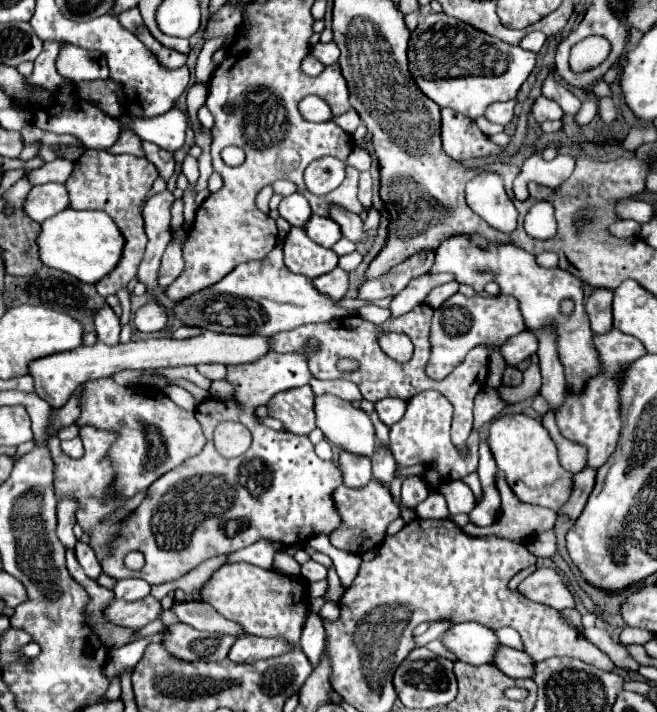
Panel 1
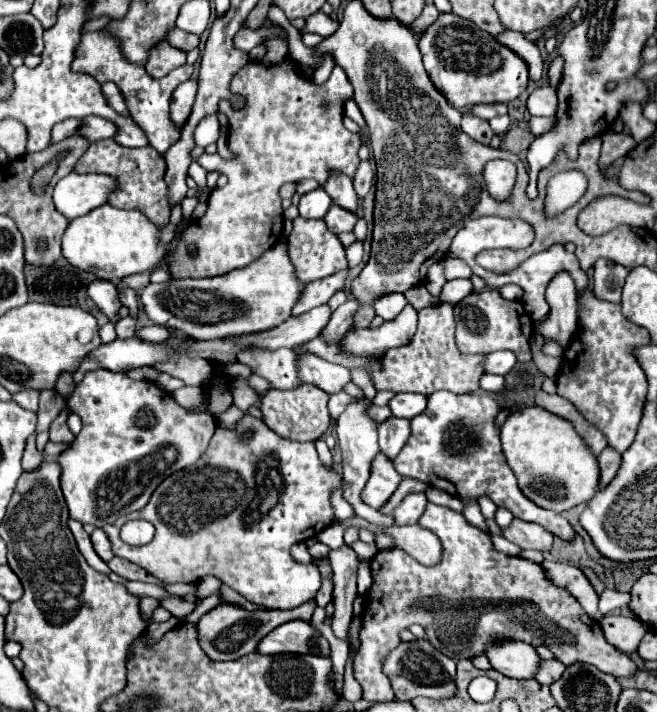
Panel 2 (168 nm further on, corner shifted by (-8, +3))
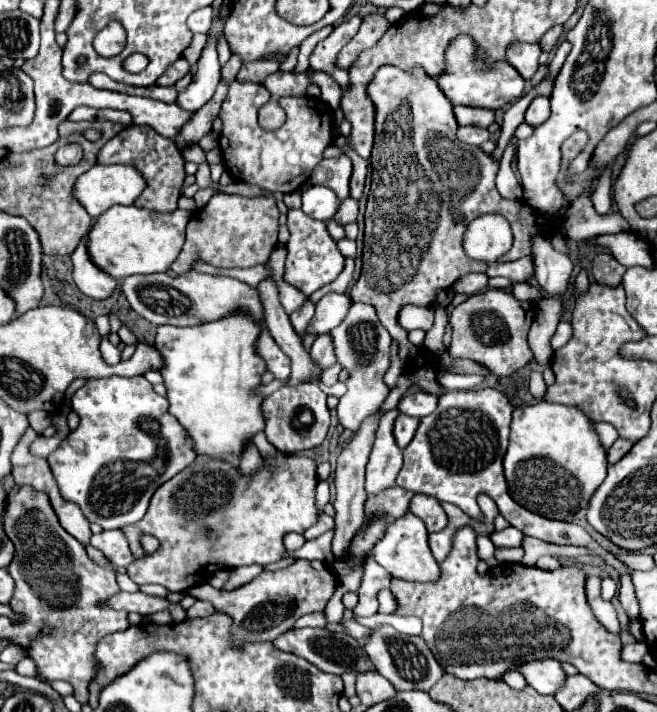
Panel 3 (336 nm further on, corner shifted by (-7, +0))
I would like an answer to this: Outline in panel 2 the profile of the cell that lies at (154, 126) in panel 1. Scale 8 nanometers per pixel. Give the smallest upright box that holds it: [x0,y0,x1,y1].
[170,77,198,127]

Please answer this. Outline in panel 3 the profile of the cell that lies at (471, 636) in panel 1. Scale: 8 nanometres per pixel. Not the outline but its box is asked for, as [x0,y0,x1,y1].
[517,658,565,694]

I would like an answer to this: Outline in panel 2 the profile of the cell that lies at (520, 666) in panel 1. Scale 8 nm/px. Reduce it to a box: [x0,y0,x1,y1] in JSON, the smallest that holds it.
[536,661,566,685]

